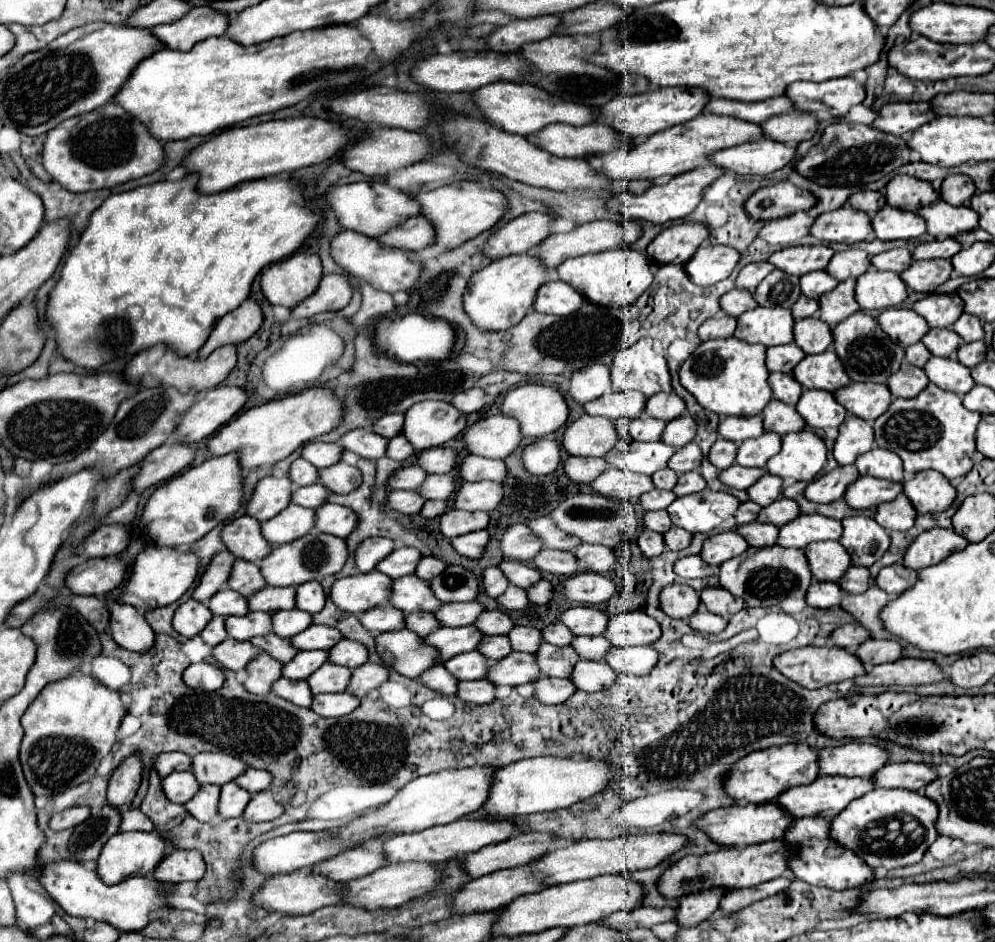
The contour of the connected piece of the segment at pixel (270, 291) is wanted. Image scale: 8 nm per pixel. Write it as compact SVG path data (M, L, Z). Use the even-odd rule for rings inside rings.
M293 253L261 273L261 291L271 305L295 307L319 285L321 259L313 253Z

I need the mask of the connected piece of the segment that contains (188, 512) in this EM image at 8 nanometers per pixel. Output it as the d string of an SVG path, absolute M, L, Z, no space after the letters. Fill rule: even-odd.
M237 455L211 457L199 467L191 467L185 473L163 483L145 503L141 513L141 525L145 537L159 547L191 545L205 537L213 527L229 521L241 505L241 467Z

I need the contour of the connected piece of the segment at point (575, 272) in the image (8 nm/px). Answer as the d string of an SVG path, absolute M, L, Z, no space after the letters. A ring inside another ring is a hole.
M617 247L603 253L589 253L567 259L557 267L557 273L561 281L585 295L589 303L601 307L627 307L637 301L637 297L653 283L651 261L645 253L639 253L629 247Z

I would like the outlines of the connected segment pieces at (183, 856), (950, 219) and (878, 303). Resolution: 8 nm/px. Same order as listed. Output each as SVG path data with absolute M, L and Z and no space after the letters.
M175 849L155 867L155 879L161 883L199 881L205 875L203 855L195 849Z
M935 201L929 207L921 207L917 215L925 221L927 233L935 239L955 237L965 231L973 231L977 227L977 215L971 211L971 207L961 205L949 205L945 201Z
M869 267L857 279L855 299L863 311L897 307L907 299L907 285L895 273L881 273Z

